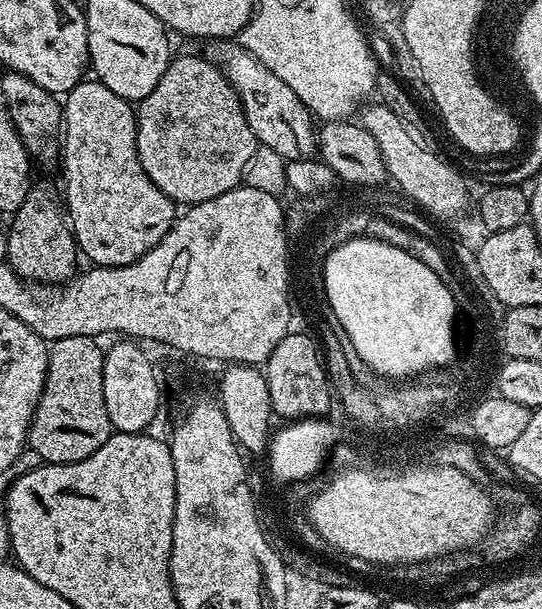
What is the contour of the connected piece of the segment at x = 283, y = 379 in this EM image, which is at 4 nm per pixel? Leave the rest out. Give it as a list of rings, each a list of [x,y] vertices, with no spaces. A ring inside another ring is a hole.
[[[289,331],[288,335],[274,346],[274,354],[270,354],[267,364],[263,365],[262,371],[266,382],[270,386],[270,402],[273,413],[277,417],[285,416],[285,421],[302,420],[304,417],[327,417],[333,411],[334,393],[328,378],[328,369],[324,367],[321,349],[317,341],[312,340],[304,332]]]

